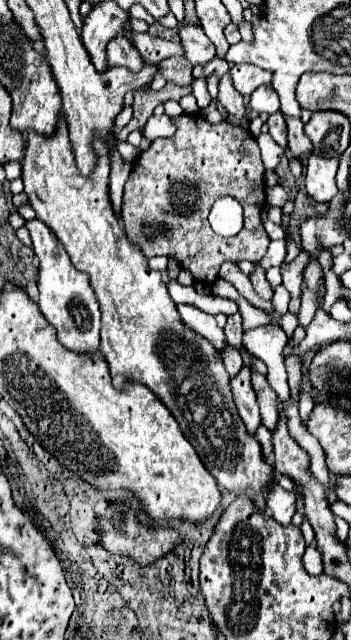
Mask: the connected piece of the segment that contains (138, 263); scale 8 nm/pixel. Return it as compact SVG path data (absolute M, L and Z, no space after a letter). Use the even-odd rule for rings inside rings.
M59 115L57 129L53 135L41 135L35 131L27 133L27 147L21 163L21 179L25 183L25 193L29 197L29 205L35 209L37 219L43 221L53 229L57 239L63 243L67 255L71 261L79 267L79 271L85 271L91 279L91 287L99 299L101 305L101 353L105 355L113 385L117 389L123 387L127 379L135 379L143 385L147 385L173 413L177 423L181 425L183 435L187 441L195 447L199 459L203 461L205 469L215 477L217 485L221 489L253 489L253 491L265 491L267 485L273 479L273 467L265 463L261 455L261 447L255 437L247 435L243 421L239 419L233 393L229 387L229 373L225 371L225 365L221 361L221 355L217 349L203 339L201 335L187 329L187 325L181 321L179 311L167 293L167 285L161 279L159 271L149 269L147 257L143 255L141 247L131 243L127 239L125 227L121 227L109 199L109 153L103 143L95 135L93 139L93 151L97 155L95 169L91 175L81 175L75 165L73 147L67 135L67 123L63 115Z

